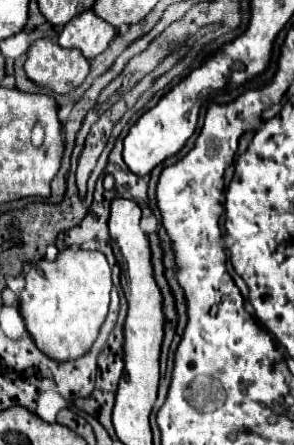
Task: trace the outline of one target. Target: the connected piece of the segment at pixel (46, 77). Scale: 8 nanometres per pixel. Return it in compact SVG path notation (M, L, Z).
M39 39L27 53L25 71L35 85L65 95L85 81L89 61L75 49L63 49L49 39Z

